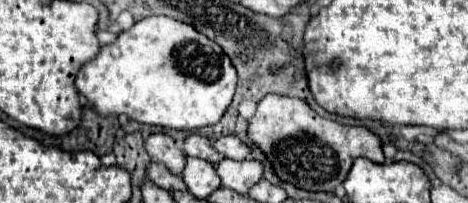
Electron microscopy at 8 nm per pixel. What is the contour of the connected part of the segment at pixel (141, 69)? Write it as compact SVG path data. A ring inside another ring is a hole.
M145 17L141 21L137 21L129 31L123 31L119 33L117 41L111 43L111 45L105 45L101 47L99 55L93 59L93 61L87 61L79 73L77 73L77 79L75 79L75 87L79 89L81 95L85 95L93 105L95 105L95 111L101 113L101 115L121 115L125 113L127 117L139 121L139 123L149 123L149 125L159 125L159 127L165 127L165 129L201 129L201 127L207 127L207 125L215 125L225 109L229 107L231 99L233 99L233 93L235 93L235 85L237 85L237 71L231 63L231 59L225 55L225 51L211 39L207 39L203 33L195 31L191 25L183 23L183 21L177 21L177 19L171 19L171 17Z

